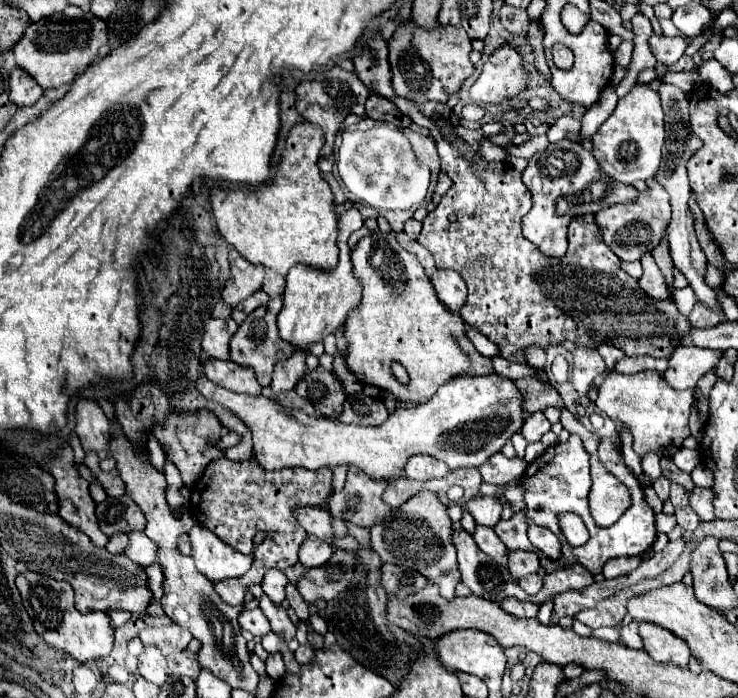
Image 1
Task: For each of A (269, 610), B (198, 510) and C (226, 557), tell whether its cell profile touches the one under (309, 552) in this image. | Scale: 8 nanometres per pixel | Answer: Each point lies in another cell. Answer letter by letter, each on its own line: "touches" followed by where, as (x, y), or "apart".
A: apart
B: touches (300, 547)
C: apart

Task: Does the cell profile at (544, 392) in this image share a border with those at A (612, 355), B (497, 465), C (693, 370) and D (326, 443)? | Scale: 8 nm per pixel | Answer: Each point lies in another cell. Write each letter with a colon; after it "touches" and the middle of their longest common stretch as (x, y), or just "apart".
A: apart
B: apart
C: apart
D: touches (522, 394)

